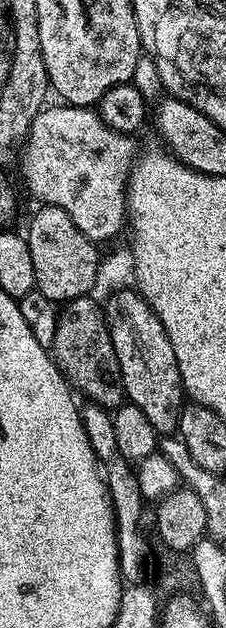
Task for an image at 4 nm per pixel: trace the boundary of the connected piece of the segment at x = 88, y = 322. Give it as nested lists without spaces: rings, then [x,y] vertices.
[[[93,297],[77,298],[65,303],[61,307],[56,324],[56,340],[52,347],[52,357],[58,370],[64,375],[66,381],[79,395],[82,394],[93,405],[113,412],[123,405],[126,398],[126,389],[122,387],[122,373],[120,372],[120,360],[116,356],[116,348],[112,348],[112,336],[106,323],[106,312],[101,305],[93,302]]]

